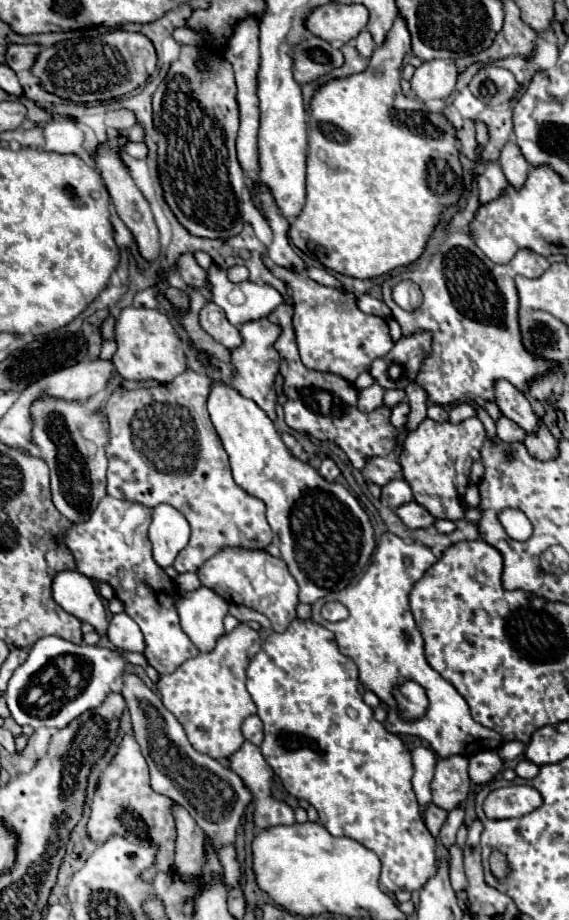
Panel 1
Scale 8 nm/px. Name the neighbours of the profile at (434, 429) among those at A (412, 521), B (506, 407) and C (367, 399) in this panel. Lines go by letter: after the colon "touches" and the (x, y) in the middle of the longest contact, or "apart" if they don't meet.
A: touches (425, 508)
B: apart
C: apart

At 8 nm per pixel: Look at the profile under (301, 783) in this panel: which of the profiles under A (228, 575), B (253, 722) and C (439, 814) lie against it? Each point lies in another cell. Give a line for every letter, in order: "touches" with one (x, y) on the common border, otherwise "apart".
A: touches (285, 629)
B: touches (262, 727)
C: touches (427, 827)

